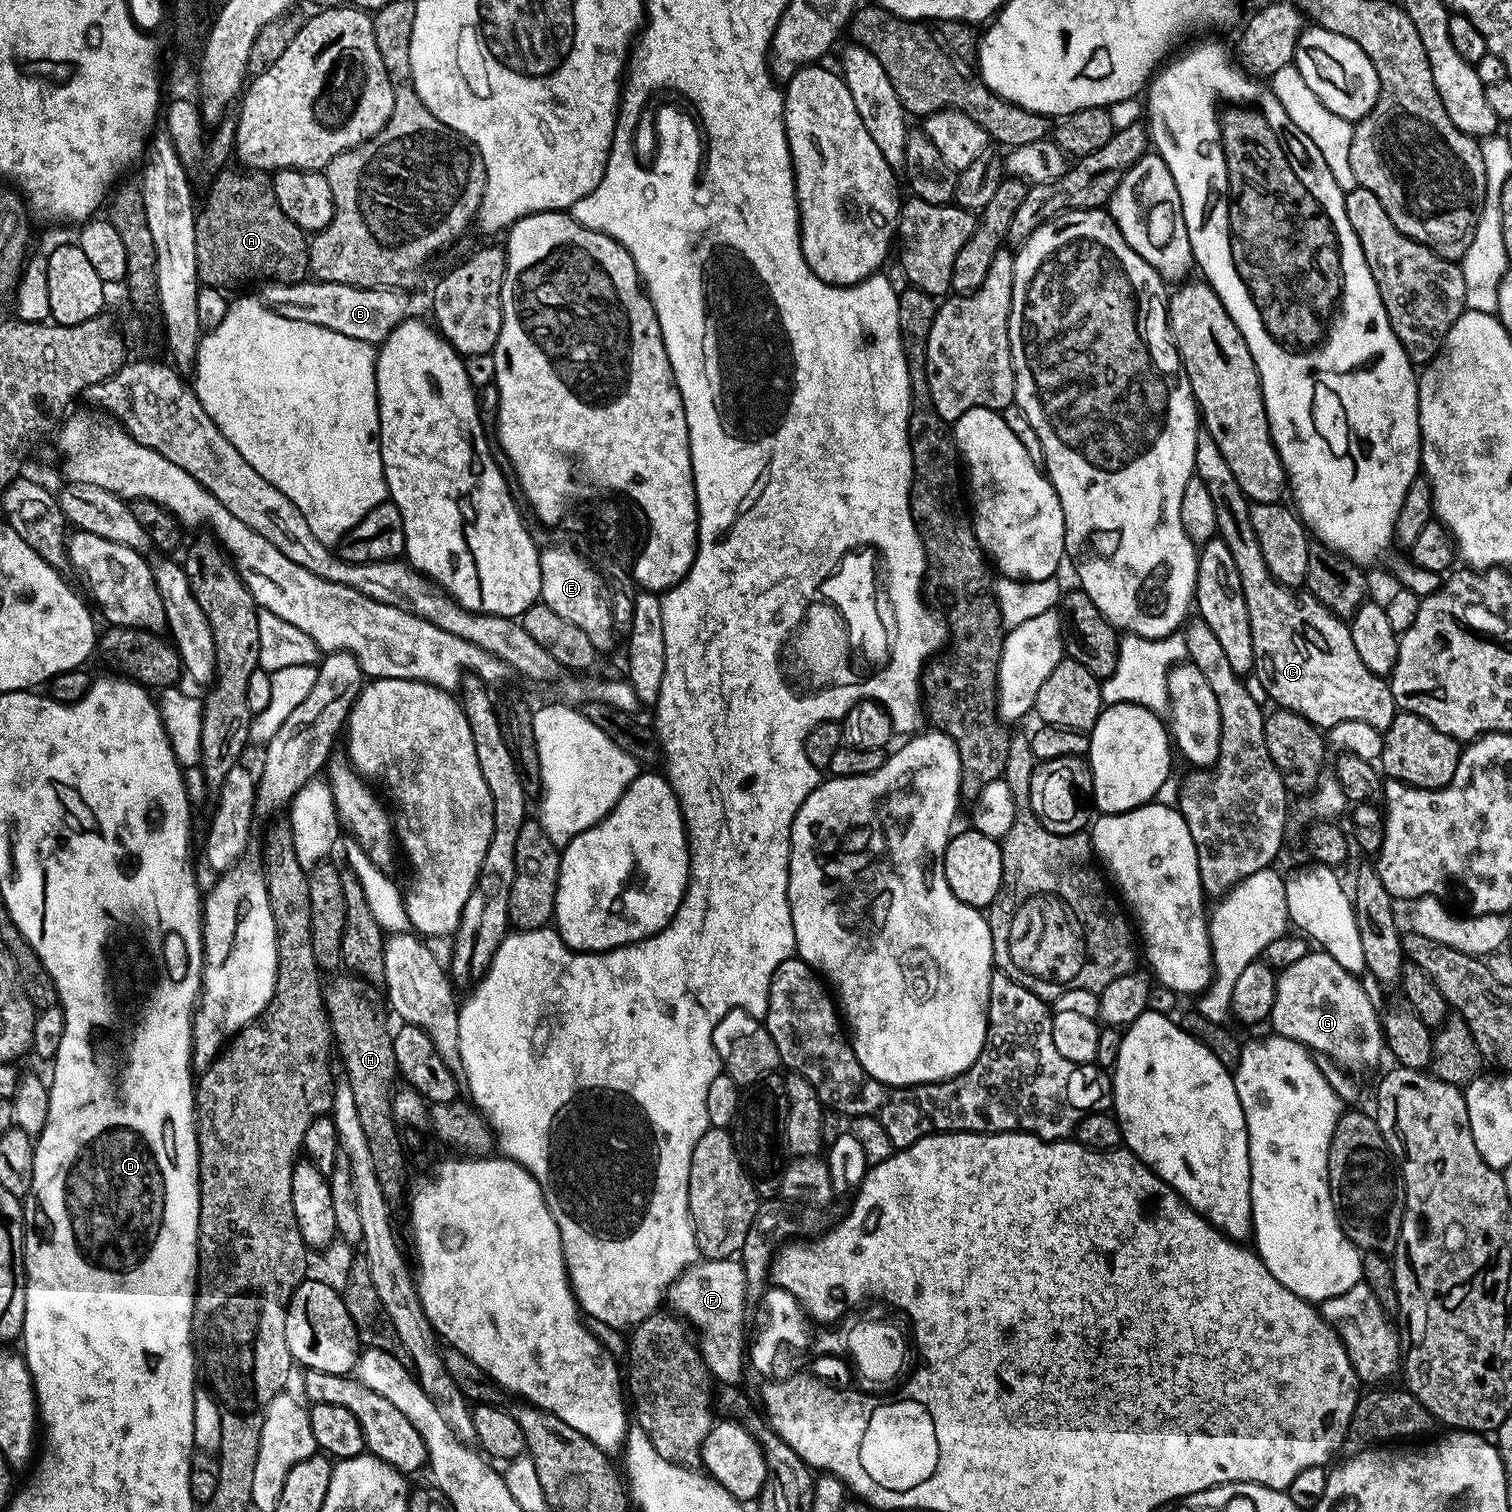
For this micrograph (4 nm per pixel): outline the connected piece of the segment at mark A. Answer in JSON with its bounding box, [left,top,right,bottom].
[195,167,309,290]

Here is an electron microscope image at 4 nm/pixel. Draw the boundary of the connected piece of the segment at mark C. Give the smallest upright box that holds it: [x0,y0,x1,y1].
[1194,431,1398,730]

